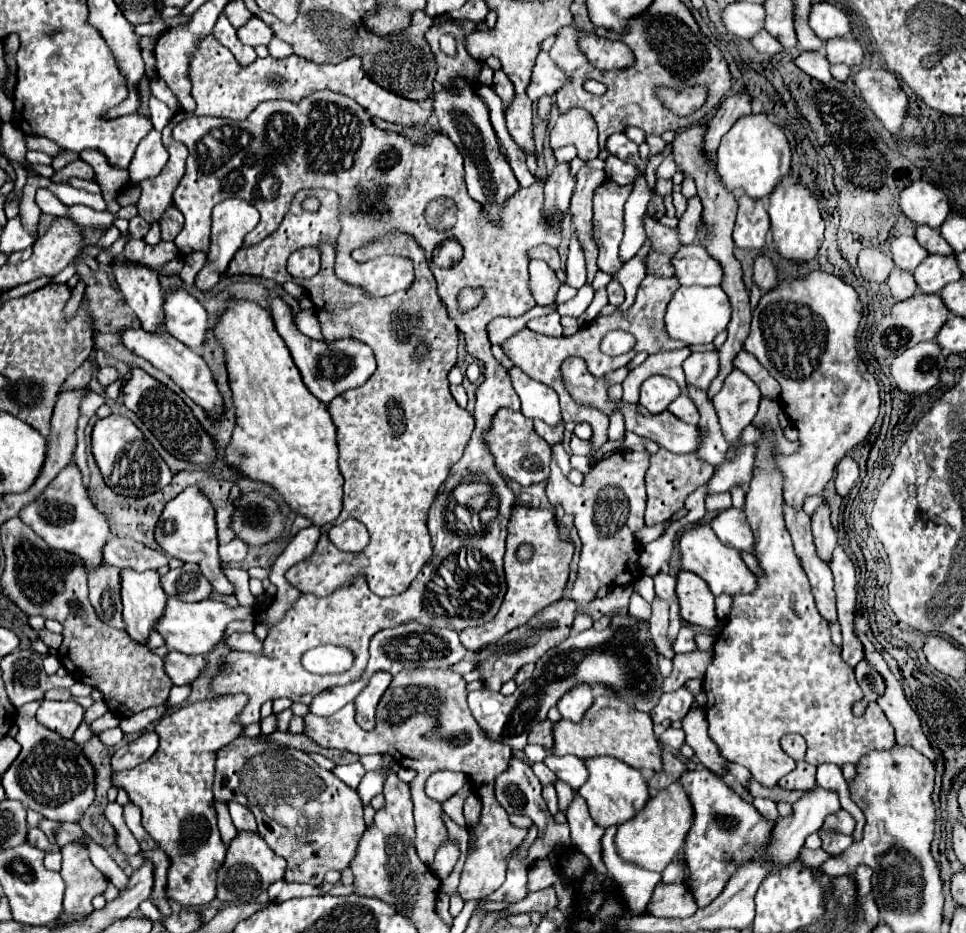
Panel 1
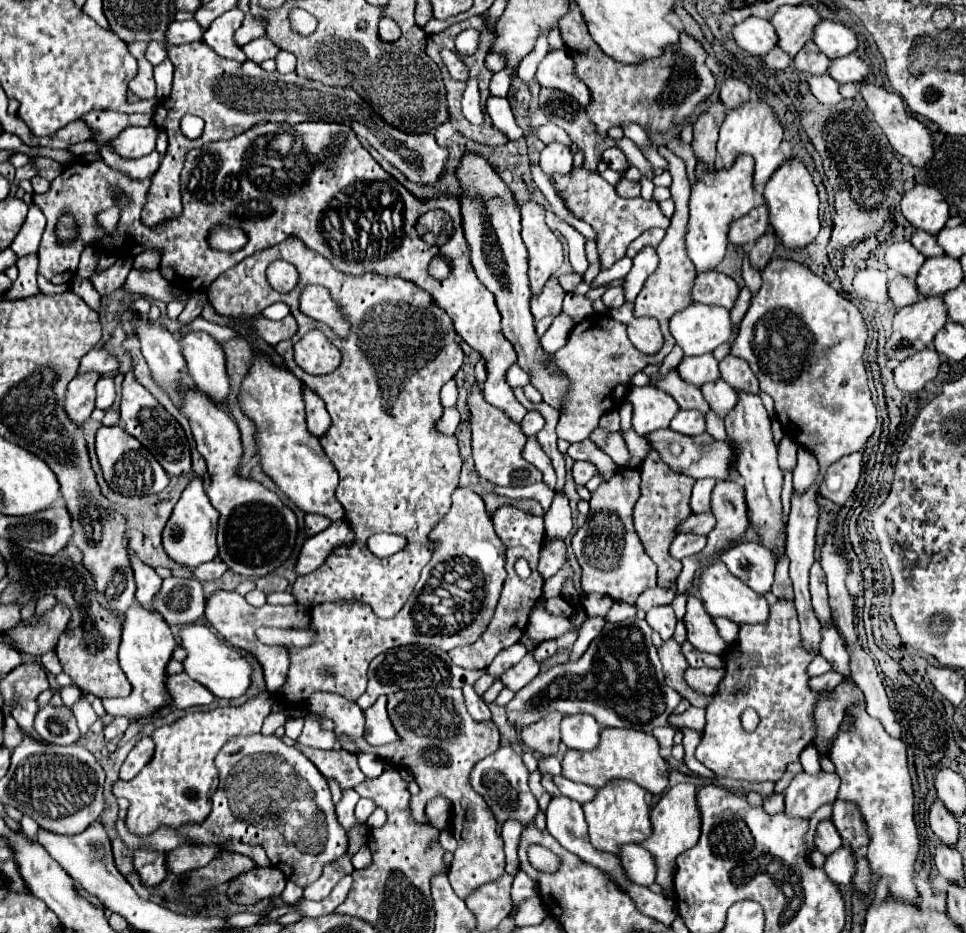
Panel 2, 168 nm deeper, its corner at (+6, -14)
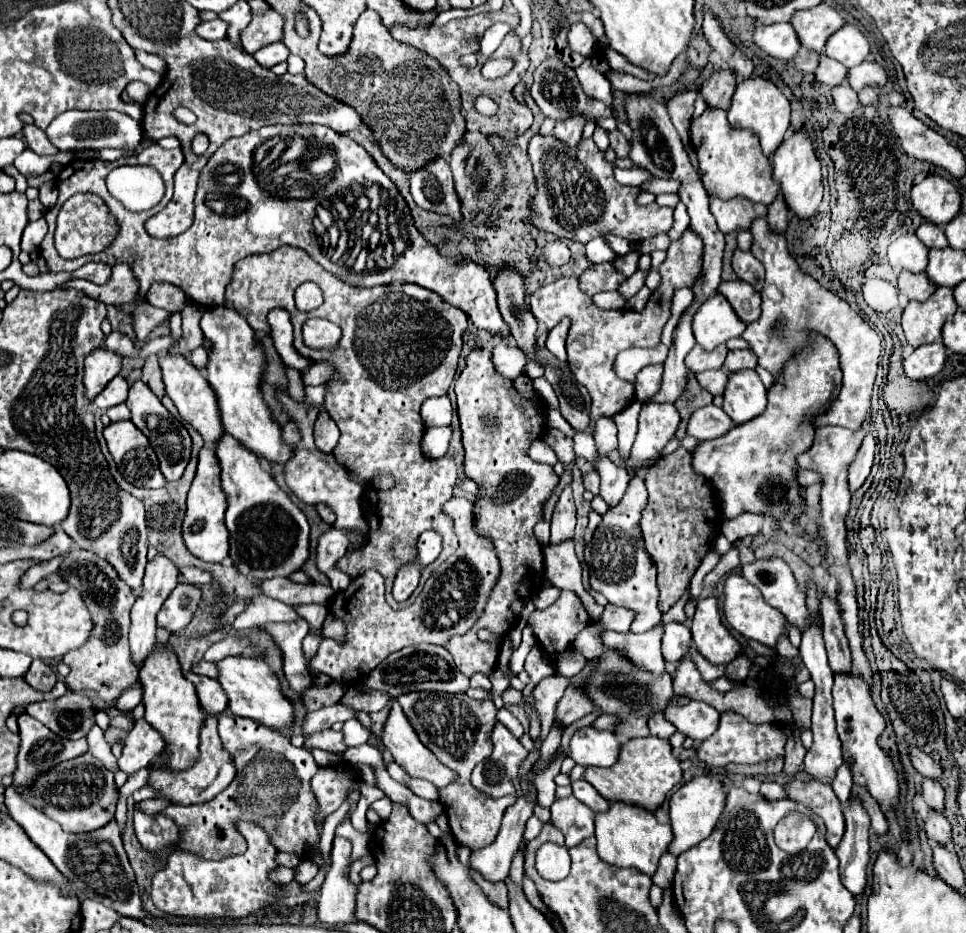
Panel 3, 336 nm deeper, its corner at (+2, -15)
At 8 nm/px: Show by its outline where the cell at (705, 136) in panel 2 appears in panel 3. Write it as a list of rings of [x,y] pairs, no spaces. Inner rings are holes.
[[[714,70],[708,80],[702,82],[700,94],[706,98],[710,108],[728,108],[730,96],[736,88],[736,76],[732,70]]]

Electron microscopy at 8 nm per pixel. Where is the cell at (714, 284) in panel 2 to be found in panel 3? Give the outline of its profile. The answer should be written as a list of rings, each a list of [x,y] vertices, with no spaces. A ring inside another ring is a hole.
[[[742,280],[724,282],[720,286],[720,292],[728,298],[730,306],[738,314],[738,318],[746,324],[758,320],[760,316],[760,292],[756,292],[750,284]]]

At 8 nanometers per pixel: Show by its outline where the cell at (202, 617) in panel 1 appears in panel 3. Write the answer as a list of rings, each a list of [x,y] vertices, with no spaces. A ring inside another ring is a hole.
[[[224,658],[218,662],[218,682],[228,694],[228,710],[236,716],[246,716],[270,730],[290,730],[294,726],[294,704],[282,694],[282,686],[274,670],[260,658]]]

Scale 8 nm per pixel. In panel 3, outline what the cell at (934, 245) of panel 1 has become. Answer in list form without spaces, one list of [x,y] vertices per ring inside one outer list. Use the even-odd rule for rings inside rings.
[[[924,220],[924,222],[920,224],[920,228],[916,230],[916,236],[918,236],[928,248],[946,248],[946,246],[948,246],[944,228],[942,228],[942,226],[936,226],[936,224],[928,222],[928,220]]]

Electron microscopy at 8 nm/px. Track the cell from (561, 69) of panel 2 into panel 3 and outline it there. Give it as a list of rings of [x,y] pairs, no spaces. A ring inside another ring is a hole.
[[[586,60],[582,66],[576,68],[576,76],[578,76],[582,88],[586,88],[586,94],[592,94],[594,98],[610,104],[610,108],[612,108],[612,88],[610,88],[610,82],[598,70],[594,70],[590,60]]]

